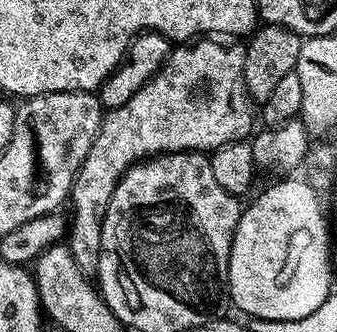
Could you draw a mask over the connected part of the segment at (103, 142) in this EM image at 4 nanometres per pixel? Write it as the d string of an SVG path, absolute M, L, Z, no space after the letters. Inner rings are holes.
M199 38L190 46L172 47L160 72L149 82L145 82L145 86L141 86L141 90L137 90L137 94L133 94L133 98L129 98L125 106L104 111L99 132L93 138L93 146L89 146L89 154L85 154L85 162L81 162L75 175L69 197L71 214L69 213L69 223L66 225L65 243L69 254L73 254L73 262L81 266L87 277L94 277L99 271L101 230L107 203L109 198L113 198L117 182L131 165L153 156L162 156L164 152L210 154L229 142L247 140L252 135L256 127L255 120L257 124L257 108L243 81L243 48L235 44L238 43Z

